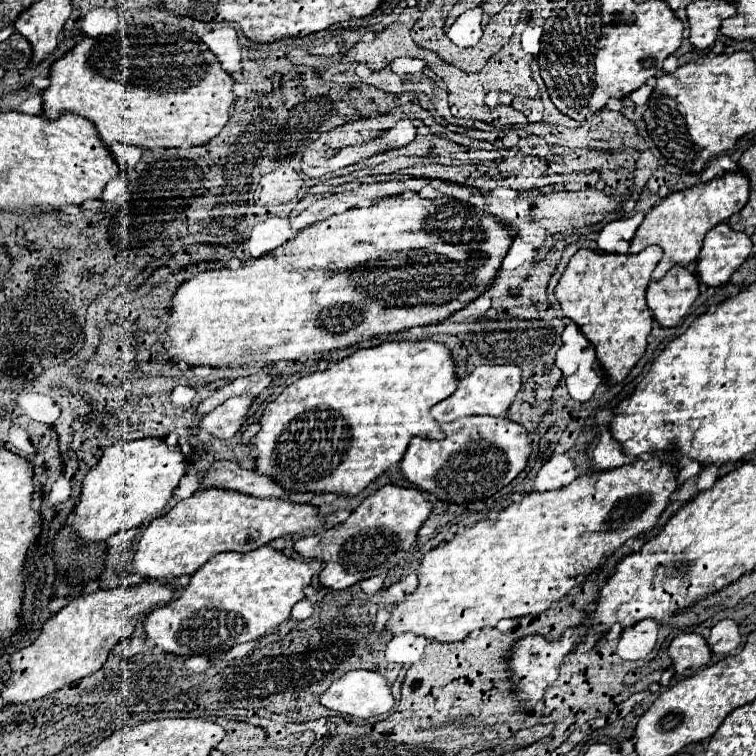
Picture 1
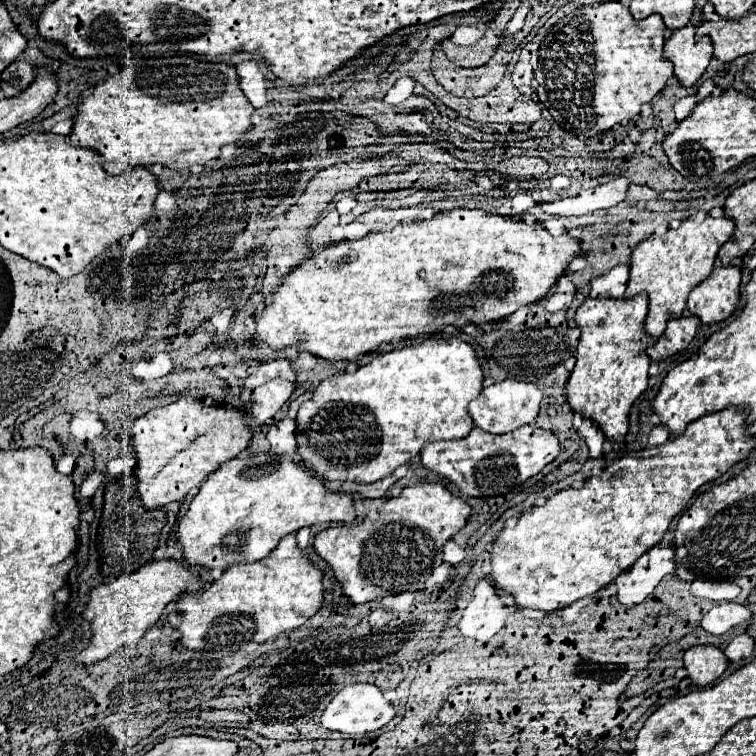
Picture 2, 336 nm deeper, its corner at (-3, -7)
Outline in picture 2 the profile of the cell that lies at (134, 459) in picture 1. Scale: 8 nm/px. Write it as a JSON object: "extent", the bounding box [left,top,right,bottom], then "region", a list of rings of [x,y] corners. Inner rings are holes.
{"extent":[133,397,251,509],"region":[[[181,397],[171,405],[149,411],[133,425],[137,449],[139,501],[147,509],[163,507],[183,499],[189,489],[199,487],[215,467],[239,455],[251,439],[251,425],[241,409]]]}

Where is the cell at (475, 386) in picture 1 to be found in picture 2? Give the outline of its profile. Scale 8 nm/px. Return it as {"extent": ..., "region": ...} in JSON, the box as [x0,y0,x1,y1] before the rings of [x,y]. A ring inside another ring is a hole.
{"extent":[469,379,541,435],"region":[[[505,379],[501,383],[485,387],[481,391],[481,395],[469,403],[469,415],[473,417],[475,427],[479,427],[487,433],[501,435],[501,433],[509,433],[517,427],[535,423],[535,417],[539,413],[539,403],[541,403],[541,391],[533,383]]]}

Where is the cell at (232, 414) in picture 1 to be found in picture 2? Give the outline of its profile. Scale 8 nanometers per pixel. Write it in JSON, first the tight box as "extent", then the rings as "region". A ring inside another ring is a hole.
{"extent":[249,379,295,423],"region":[[[271,379],[265,385],[257,387],[253,391],[255,405],[249,409],[251,417],[257,423],[265,423],[283,407],[283,403],[291,397],[293,391],[295,391],[295,383],[285,379]]]}

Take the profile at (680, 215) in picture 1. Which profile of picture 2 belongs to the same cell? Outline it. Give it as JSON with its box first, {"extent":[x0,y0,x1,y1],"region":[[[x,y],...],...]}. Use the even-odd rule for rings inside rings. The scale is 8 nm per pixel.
{"extent":[625,217,735,339],"region":[[[705,217],[705,221],[681,221],[677,229],[669,229],[665,235],[657,237],[651,235],[649,239],[641,241],[631,253],[631,275],[625,291],[625,299],[635,297],[637,293],[647,293],[649,297],[649,311],[645,319],[645,333],[659,339],[665,331],[669,319],[677,319],[685,311],[687,295],[699,283],[711,275],[717,251],[723,243],[733,237],[735,223],[727,217]]]}

